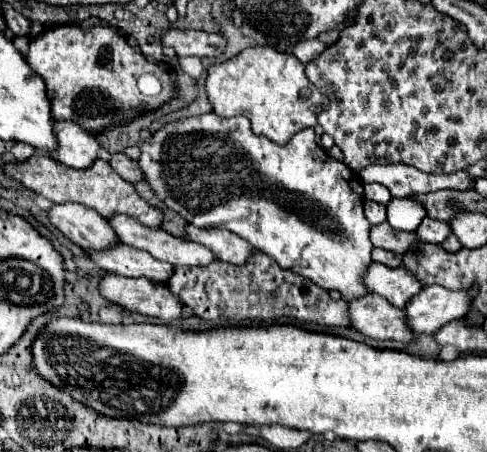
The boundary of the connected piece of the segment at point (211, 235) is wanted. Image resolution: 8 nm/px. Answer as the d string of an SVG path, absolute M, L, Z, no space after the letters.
M187 224L185 238L209 248L219 260L225 260L231 264L247 262L247 254L251 254L251 250L253 250L253 246L249 242L243 242L239 236L231 234L229 230L219 230L219 228L201 230L201 228Z

